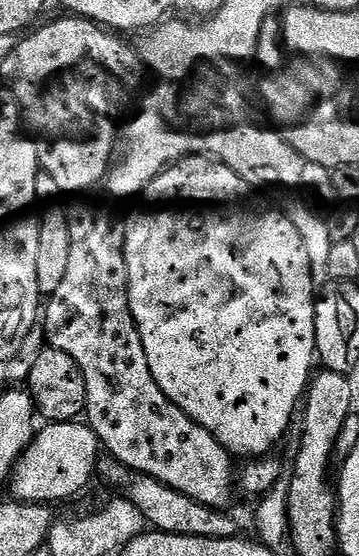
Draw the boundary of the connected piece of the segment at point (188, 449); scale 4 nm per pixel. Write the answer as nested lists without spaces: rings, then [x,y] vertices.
[[[85,199],[74,200],[77,202],[71,207],[68,206],[67,209],[69,230],[71,231],[71,255],[67,258],[67,272],[63,275],[63,284],[59,286],[59,291],[55,291],[48,298],[47,304],[43,309],[43,328],[46,342],[54,349],[67,351],[67,355],[71,355],[71,359],[75,359],[75,363],[79,363],[79,371],[83,371],[83,379],[87,383],[87,403],[85,404],[84,416],[87,418],[87,423],[95,431],[98,441],[101,442],[104,452],[108,456],[119,459],[119,463],[123,463],[135,473],[151,475],[151,479],[159,479],[159,483],[163,483],[167,487],[187,495],[187,499],[195,499],[195,503],[203,503],[212,509],[228,510],[230,508],[228,506],[229,500],[233,497],[233,489],[235,493],[234,458],[213,438],[211,431],[207,431],[199,423],[192,421],[183,410],[175,407],[175,403],[171,403],[171,399],[167,399],[167,395],[163,395],[163,391],[157,386],[155,379],[151,375],[151,367],[147,367],[147,351],[143,351],[143,339],[139,335],[137,324],[131,315],[131,307],[129,306],[129,280],[127,279],[127,263],[125,262],[123,217],[120,217],[111,206],[104,205],[101,201],[81,200]]]

